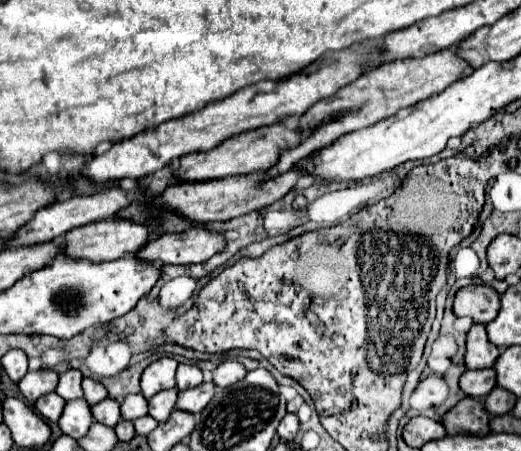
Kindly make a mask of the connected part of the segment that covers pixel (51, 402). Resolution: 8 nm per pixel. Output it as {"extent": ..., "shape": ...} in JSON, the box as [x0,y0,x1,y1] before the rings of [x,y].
{"extent":[35,392,65,422],"shape":[[[57,392],[45,394],[35,402],[35,410],[39,410],[39,414],[49,422],[57,422],[59,416],[63,414],[63,408],[65,408],[65,400]]]}

